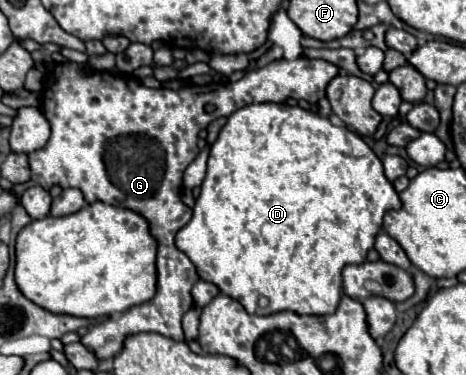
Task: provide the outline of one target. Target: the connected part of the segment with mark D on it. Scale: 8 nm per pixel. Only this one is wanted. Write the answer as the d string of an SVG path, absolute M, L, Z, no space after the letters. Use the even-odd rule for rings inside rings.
M279 103L251 104L229 115L217 141L211 145L209 161L207 161L207 175L201 185L201 195L197 197L197 203L193 207L193 219L175 235L175 245L195 263L201 279L215 283L221 289L221 293L227 293L229 297L237 299L251 315L271 315L279 311L291 311L297 315L329 315L337 309L341 293L343 293L341 289L343 267L349 263L363 263L367 259L367 251L373 247L375 237L381 231L383 215L389 209L399 209L399 207L401 207L401 199L393 183L385 177L383 163L355 131L343 125L337 127L327 117L321 117L299 106ZM259 297L267 299L265 309L259 307Z

